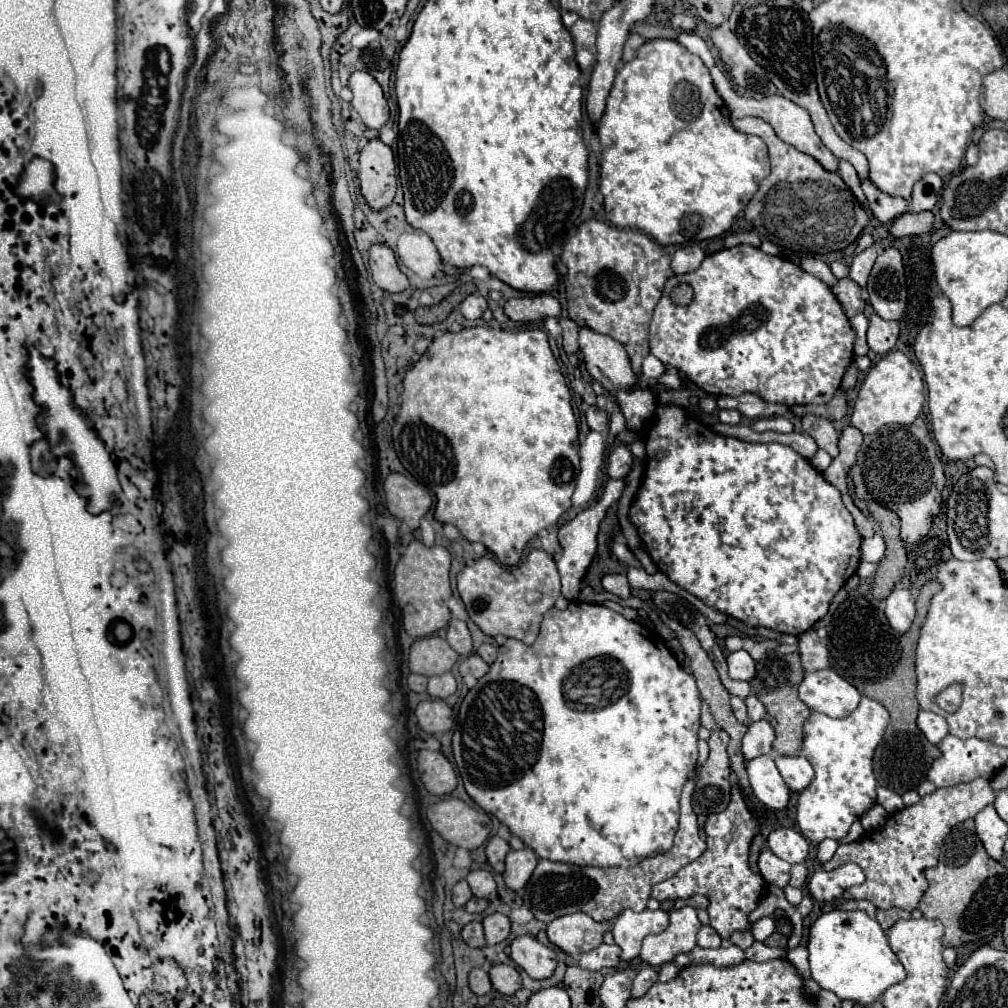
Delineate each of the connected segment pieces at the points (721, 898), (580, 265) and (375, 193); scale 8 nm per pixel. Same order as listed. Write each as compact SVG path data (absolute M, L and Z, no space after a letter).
M733 787L731 797L733 801L727 805L723 813L709 815L707 819L707 825L705 825L707 851L693 863L685 865L675 877L657 883L651 893L651 897L657 901L687 899L695 893L705 895L709 899L707 913L711 917L711 927L723 939L729 939L733 931L743 931L749 927L747 915L759 905L763 891L765 891L763 877L755 875L749 869L749 845L751 845L751 839L759 831L759 823L745 807L745 801L737 787Z
M589 219L581 223L577 233L565 243L559 261L565 265L569 317L577 321L579 327L589 327L621 341L635 375L641 375L641 363L649 355L649 321L665 281L673 275L665 249L661 245L657 247L657 243L641 231L619 229Z
M371 139L361 149L359 165L361 195L375 211L387 207L393 201L397 187L397 167L391 147L381 139Z

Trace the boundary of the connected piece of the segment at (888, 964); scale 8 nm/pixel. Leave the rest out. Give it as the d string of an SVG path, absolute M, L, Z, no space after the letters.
M829 911L821 915L809 931L807 947L809 947L809 963L811 963L813 981L817 981L821 989L833 991L839 999L851 999L861 1005L871 1005L885 993L885 989L905 979L905 969L897 961L895 953L891 951L885 931L879 927L875 919L867 917L863 911Z

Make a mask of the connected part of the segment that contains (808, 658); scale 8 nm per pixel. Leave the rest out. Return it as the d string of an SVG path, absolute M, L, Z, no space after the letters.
M813 629L799 635L799 653L801 653L801 665L807 673L821 671L829 667L829 653L827 647L819 641L817 633Z

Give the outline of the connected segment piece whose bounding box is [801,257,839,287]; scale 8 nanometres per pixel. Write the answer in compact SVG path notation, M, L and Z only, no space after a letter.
M805 257L805 259L801 261L801 269L807 271L807 273L811 273L811 275L815 275L815 277L819 277L819 279L825 281L829 287L837 285L837 281L839 281L839 279L831 273L829 265L827 265L823 259L817 259L817 257Z

